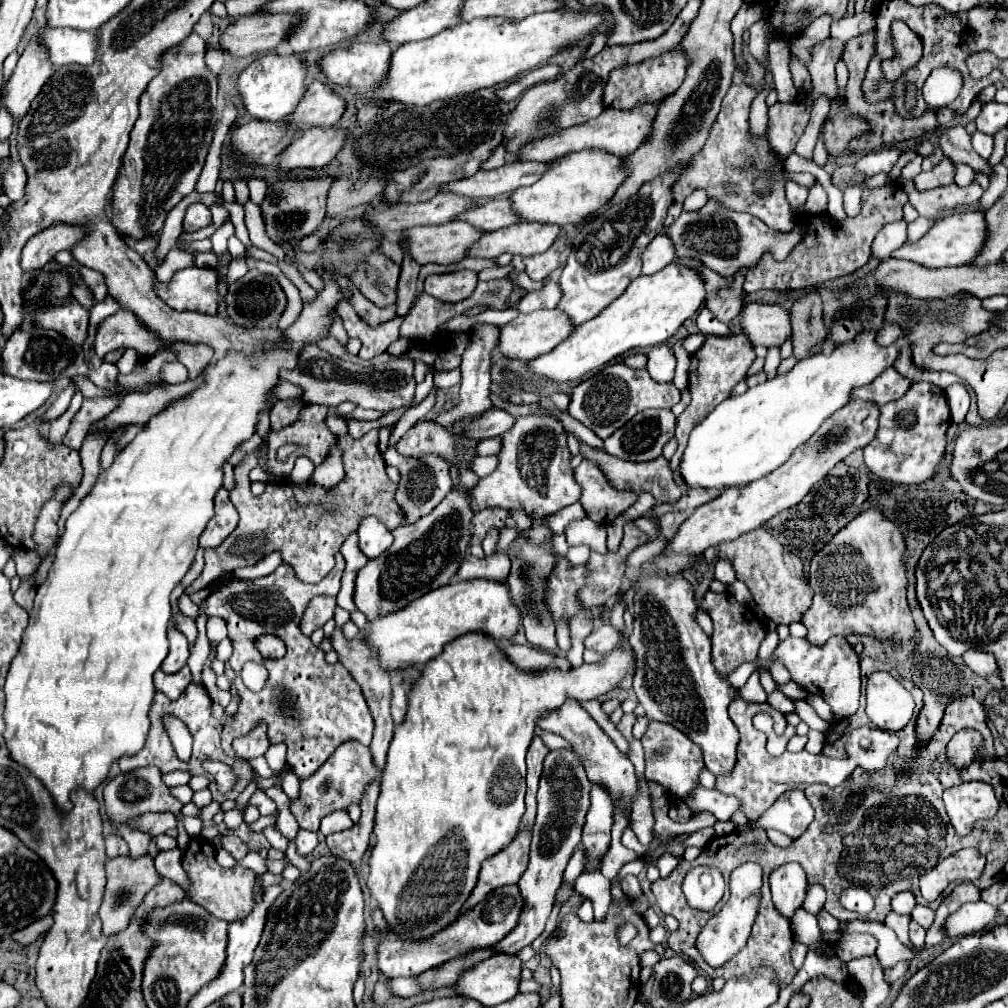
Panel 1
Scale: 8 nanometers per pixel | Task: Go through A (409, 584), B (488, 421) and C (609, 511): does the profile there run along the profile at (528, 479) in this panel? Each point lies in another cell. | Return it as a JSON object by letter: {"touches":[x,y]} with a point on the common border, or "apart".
{"A":{"touches":[472,496]},"B":{"touches":[508,429]},"C":{"touches":[577,483]}}

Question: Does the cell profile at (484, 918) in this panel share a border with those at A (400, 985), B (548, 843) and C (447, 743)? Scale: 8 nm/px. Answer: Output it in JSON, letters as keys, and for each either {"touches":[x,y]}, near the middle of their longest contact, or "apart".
{"A":{"touches":[400,976]},"B":{"touches":[519,914]},"C":{"touches":[426,937]}}

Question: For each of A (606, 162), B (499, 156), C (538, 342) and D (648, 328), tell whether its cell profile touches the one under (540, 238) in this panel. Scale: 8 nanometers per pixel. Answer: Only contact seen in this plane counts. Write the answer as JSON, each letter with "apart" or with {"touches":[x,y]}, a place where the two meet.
{"A":{"touches":[541,222]},"B":"apart","C":"apart","D":"apart"}

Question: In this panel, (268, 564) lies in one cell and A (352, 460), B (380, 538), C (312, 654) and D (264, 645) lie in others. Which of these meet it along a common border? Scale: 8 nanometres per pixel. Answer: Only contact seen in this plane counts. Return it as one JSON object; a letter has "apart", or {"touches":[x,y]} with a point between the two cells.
{"A":{"touches":[259,561]},"B":"apart","C":{"touches":[258,577]},"D":"apart"}

